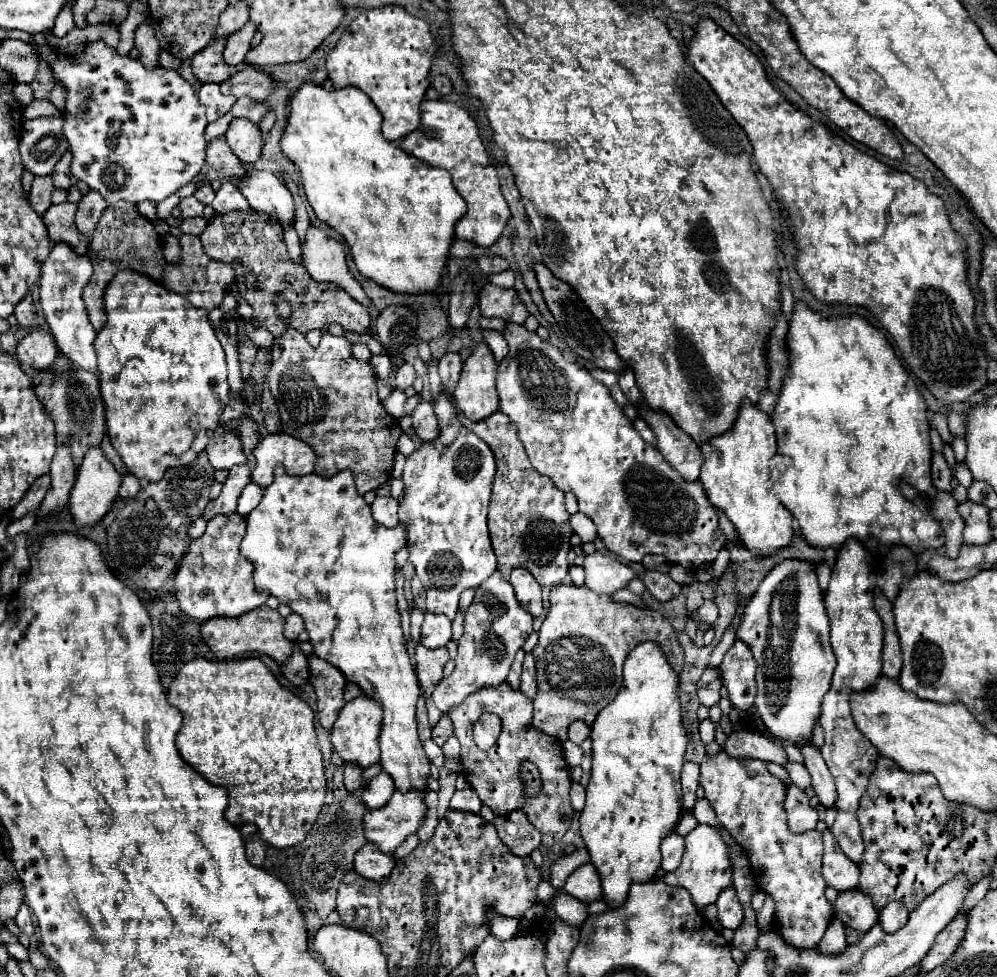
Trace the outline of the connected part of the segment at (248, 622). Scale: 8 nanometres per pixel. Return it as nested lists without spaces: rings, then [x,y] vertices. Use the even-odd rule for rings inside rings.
[[[267,605],[253,609],[251,613],[245,613],[243,617],[213,617],[211,621],[203,621],[201,635],[207,641],[209,649],[215,653],[217,659],[231,659],[239,653],[265,653],[277,663],[285,663],[285,659],[291,655],[293,643],[283,637],[283,617],[269,609]]]

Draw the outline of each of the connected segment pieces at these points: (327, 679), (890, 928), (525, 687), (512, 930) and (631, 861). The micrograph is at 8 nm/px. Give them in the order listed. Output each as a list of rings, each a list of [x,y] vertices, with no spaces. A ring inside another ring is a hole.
[[[313,653],[307,655],[307,659],[309,659],[309,683],[313,685],[317,695],[319,723],[323,729],[331,729],[341,707],[345,705],[343,689],[347,679],[337,667],[315,657]]]
[[[895,901],[879,911],[879,921],[881,927],[887,929],[887,933],[895,933],[895,929],[901,929],[909,921],[909,911],[903,903]]]
[[[525,655],[525,663],[523,663],[523,675],[521,675],[521,691],[529,697],[535,699],[537,695],[537,679],[535,679],[535,661],[533,655]]]
[[[489,913],[491,917],[491,935],[501,939],[501,941],[507,941],[507,939],[513,939],[517,935],[517,925],[519,925],[519,919],[511,919],[511,917],[499,917],[497,913]]]
[[[651,641],[631,651],[623,667],[623,685],[617,697],[599,711],[591,729],[593,741],[593,769],[587,785],[587,803],[579,817],[579,833],[589,851],[589,863],[597,869],[603,887],[603,901],[607,907],[623,905],[633,883],[647,883],[655,877],[661,865],[659,845],[667,833],[675,831],[683,815],[679,801],[681,767],[689,737],[683,729],[679,707],[679,677],[671,673],[663,653]]]

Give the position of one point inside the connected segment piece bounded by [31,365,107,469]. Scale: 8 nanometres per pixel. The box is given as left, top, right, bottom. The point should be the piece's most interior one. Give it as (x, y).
(71, 397)

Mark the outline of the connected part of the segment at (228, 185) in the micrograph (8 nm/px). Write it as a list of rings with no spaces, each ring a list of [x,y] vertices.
[[[223,181],[221,189],[215,193],[215,201],[211,203],[211,207],[215,209],[215,213],[229,213],[229,211],[245,211],[249,209],[247,199],[243,199],[235,185],[231,181]]]

